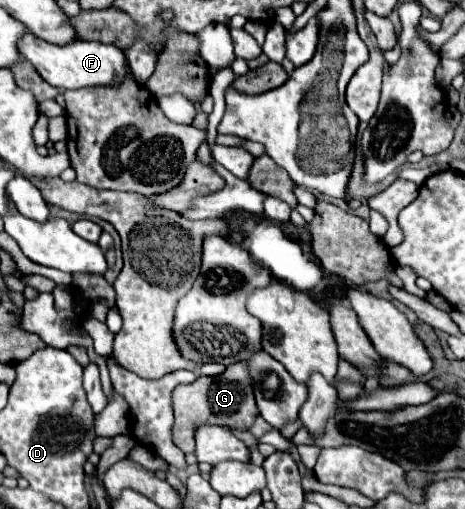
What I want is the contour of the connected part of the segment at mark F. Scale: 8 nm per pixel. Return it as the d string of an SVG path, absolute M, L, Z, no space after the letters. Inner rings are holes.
M28 33L20 43L16 45L20 55L28 59L40 77L48 81L50 85L58 89L82 89L82 87L96 87L96 85L114 85L124 79L126 73L126 57L124 51L112 45L96 43L96 41L82 41L74 39L74 43L66 45L54 45L44 39L38 39L36 35Z

